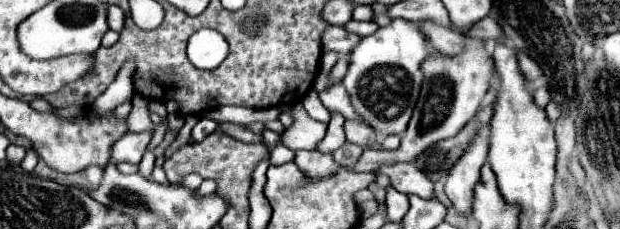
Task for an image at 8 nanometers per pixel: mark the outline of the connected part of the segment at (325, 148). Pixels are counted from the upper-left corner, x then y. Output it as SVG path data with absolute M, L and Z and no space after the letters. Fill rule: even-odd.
M334 113L328 123L326 137L316 145L316 151L320 153L332 153L340 149L346 143L345 132L343 129L345 119L339 113Z

